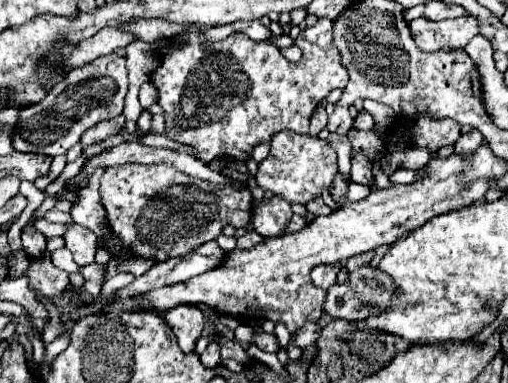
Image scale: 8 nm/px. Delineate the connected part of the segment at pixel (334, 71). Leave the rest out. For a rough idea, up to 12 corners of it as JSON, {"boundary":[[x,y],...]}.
{"boundary":[[330,19],[290,63],[242,31],[194,23],[150,81],[166,137],[246,161],[306,135],[348,71]]}

